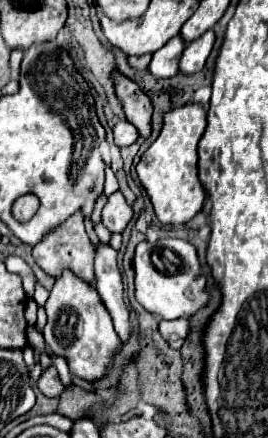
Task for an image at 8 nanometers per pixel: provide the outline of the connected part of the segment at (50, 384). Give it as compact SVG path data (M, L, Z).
M55 367L45 369L45 371L41 373L39 381L37 381L37 387L39 387L39 391L41 391L43 395L47 395L47 397L59 397L59 395L63 393L63 383L61 383L61 379L59 379L59 375L57 375L57 369L55 369Z

